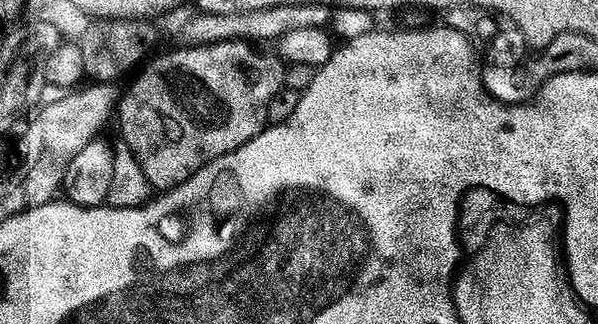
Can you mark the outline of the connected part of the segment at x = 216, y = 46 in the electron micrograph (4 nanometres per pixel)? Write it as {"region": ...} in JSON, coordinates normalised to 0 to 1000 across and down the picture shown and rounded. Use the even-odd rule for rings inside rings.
{"region":[[[411,120],[299,139],[294,157],[279,157],[274,170],[261,167],[224,235],[227,244],[214,262],[212,284],[207,293],[204,284],[196,318],[199,404],[206,414],[201,420],[204,438],[216,448],[229,509],[236,509],[236,534],[242,534],[254,580],[274,593],[303,571],[316,546],[323,546],[329,522],[363,485],[390,472],[390,460],[410,448],[410,435],[430,423],[448,389],[450,312],[457,287],[463,287],[477,262],[477,194],[465,167],[452,170],[450,160],[431,157],[426,145],[431,142],[421,139]]]}

